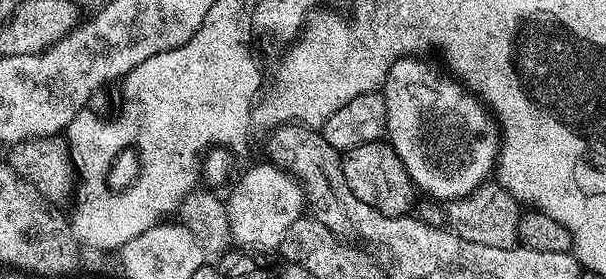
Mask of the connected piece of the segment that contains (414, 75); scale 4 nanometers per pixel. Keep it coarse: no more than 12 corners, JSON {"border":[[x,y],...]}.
{"border":[[415,56],[381,93],[385,138],[446,204],[491,178],[501,131]]}

